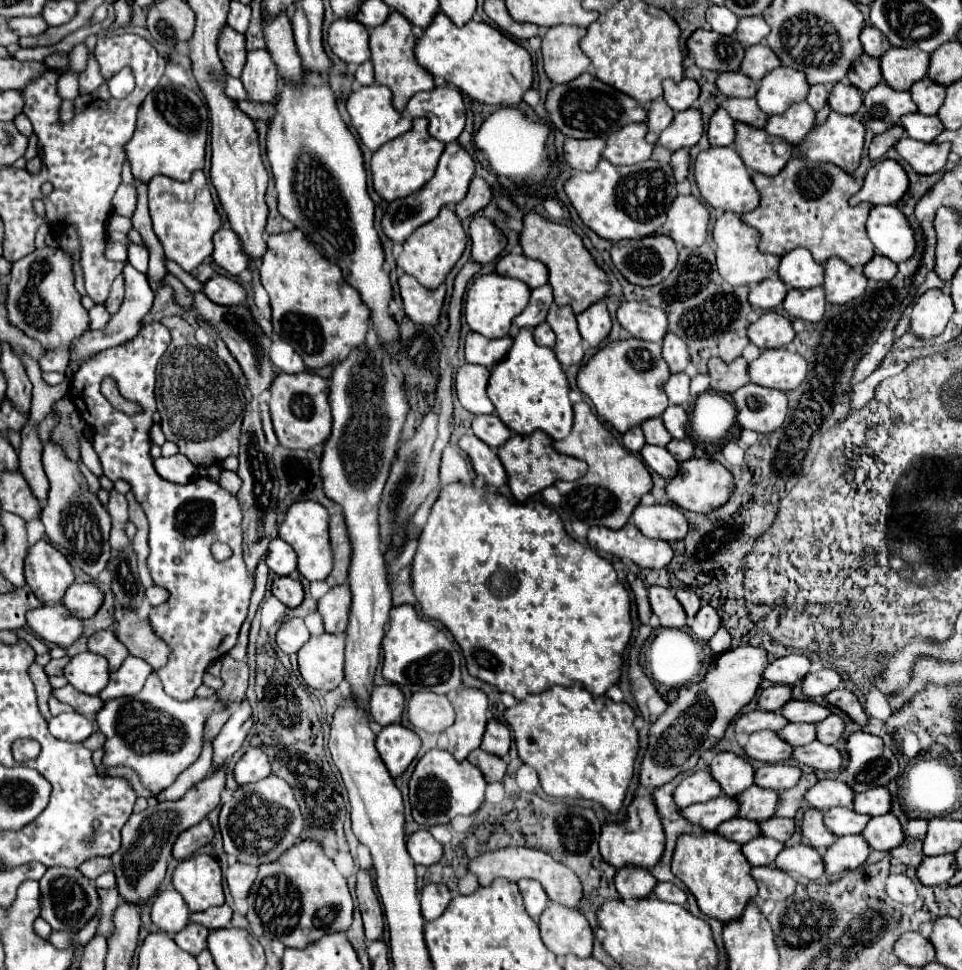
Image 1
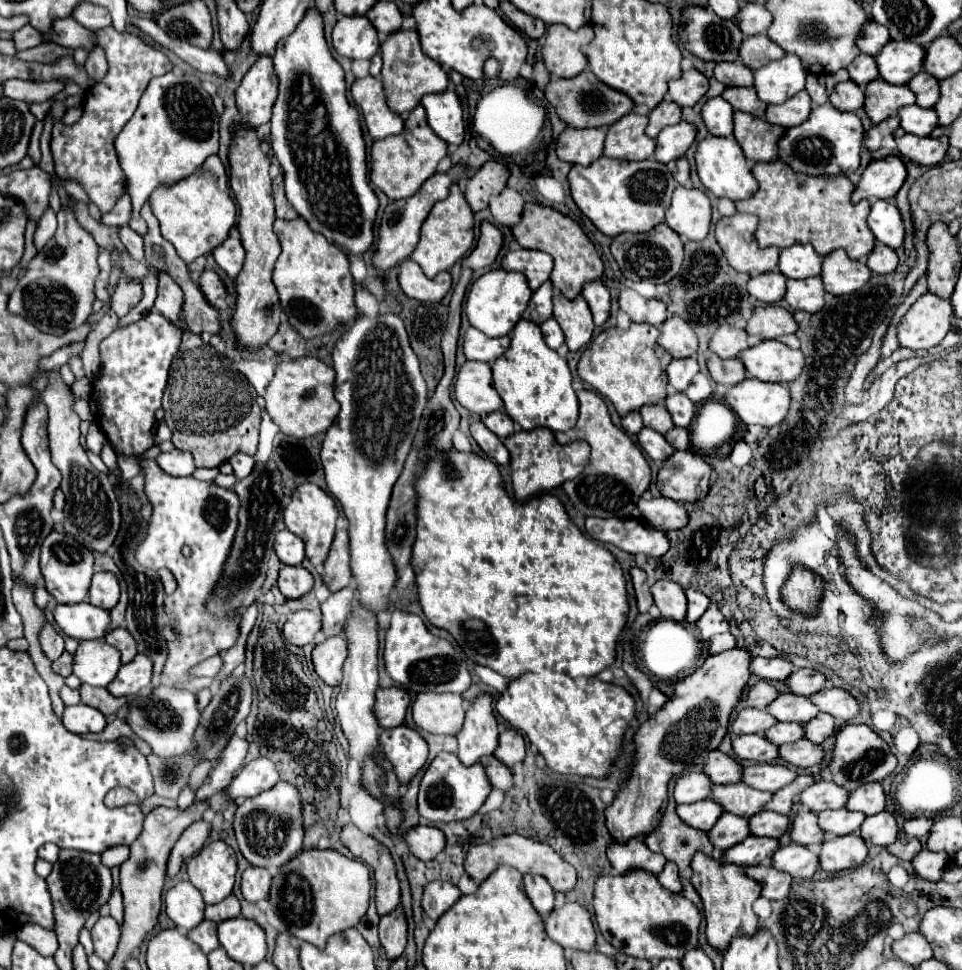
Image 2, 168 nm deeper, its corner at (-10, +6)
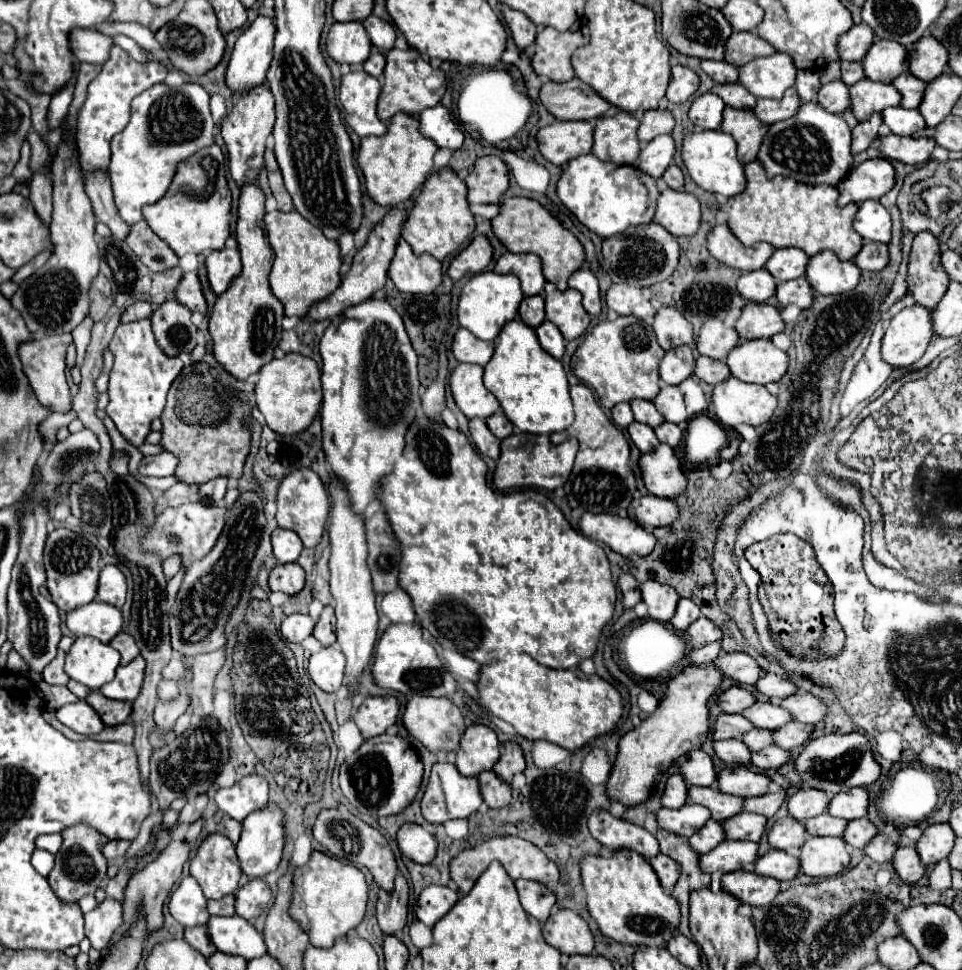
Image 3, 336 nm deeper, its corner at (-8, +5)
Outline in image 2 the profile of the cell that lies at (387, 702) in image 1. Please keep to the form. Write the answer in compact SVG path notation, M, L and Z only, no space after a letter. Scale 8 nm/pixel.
M402 687L378 689L376 693L376 717L382 727L398 727L404 723L410 705L410 695Z

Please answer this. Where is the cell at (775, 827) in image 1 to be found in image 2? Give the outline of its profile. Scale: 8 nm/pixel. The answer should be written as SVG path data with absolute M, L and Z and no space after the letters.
M760 811L750 819L750 829L752 835L758 837L780 837L782 833L786 833L790 825L790 819L786 815L780 813L772 813L772 811Z

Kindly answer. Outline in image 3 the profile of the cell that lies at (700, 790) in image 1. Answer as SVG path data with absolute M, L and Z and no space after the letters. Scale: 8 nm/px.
M672 774L666 782L664 794L662 794L662 806L664 808L680 808L688 800L688 786L682 780L680 774Z

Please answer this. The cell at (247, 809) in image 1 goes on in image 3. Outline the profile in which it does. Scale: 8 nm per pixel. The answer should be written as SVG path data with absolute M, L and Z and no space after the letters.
M276 804L256 810L242 822L242 836L240 842L236 844L236 854L240 868L248 878L264 878L266 874L274 872L282 858L282 848L284 848L284 814Z

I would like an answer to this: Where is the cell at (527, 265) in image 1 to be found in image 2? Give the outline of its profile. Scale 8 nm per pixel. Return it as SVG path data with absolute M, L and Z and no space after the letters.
M518 249L518 251L508 251L502 259L502 267L506 271L520 271L526 275L528 285L532 291L536 291L542 283L550 279L554 261L548 253L544 251L528 251L528 249Z

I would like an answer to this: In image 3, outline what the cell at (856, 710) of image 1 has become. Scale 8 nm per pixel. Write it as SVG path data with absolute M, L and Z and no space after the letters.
M796 692L790 698L784 698L780 706L790 712L792 720L798 720L804 724L816 724L826 716L826 706L808 692Z

